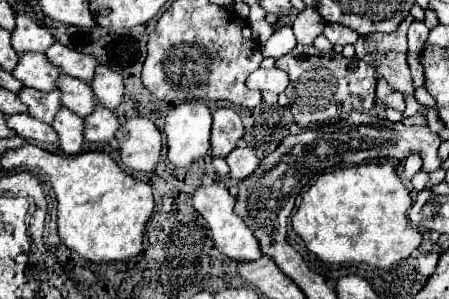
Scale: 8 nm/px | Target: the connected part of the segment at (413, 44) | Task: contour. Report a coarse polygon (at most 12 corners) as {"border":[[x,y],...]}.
{"border":[[414,20],[408,30],[408,64],[414,86],[422,86],[420,54],[428,26]]}

